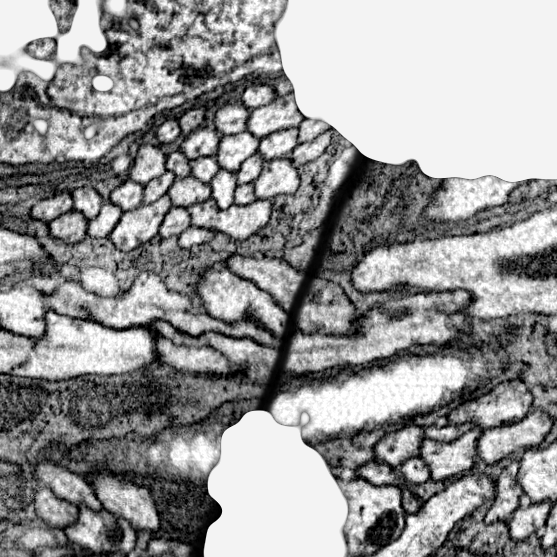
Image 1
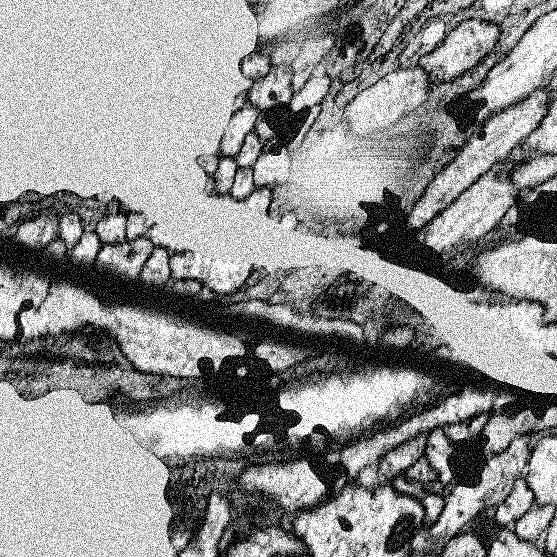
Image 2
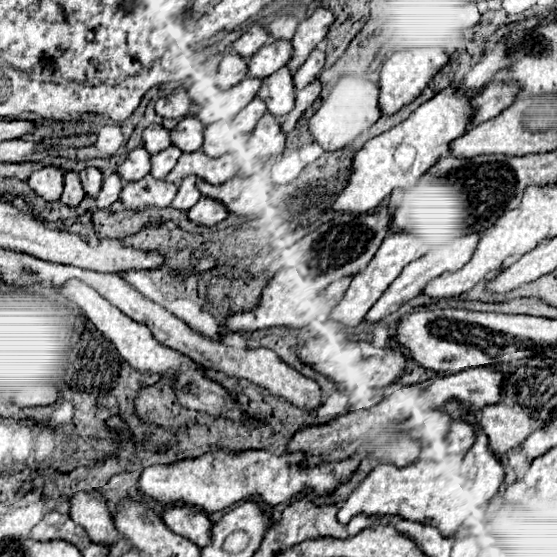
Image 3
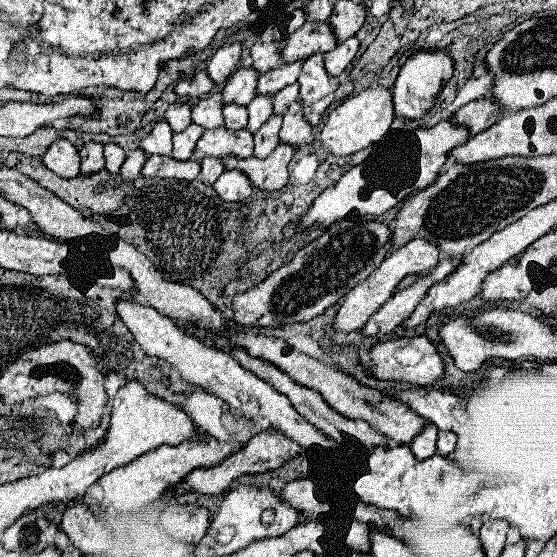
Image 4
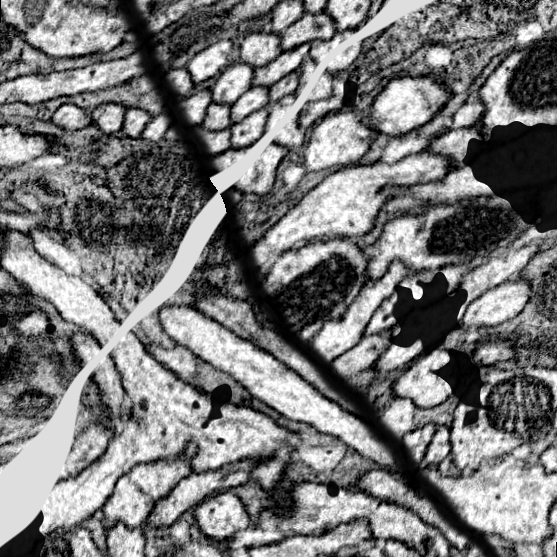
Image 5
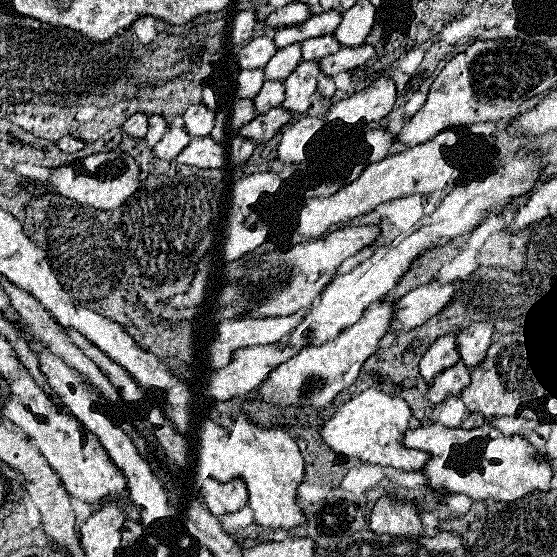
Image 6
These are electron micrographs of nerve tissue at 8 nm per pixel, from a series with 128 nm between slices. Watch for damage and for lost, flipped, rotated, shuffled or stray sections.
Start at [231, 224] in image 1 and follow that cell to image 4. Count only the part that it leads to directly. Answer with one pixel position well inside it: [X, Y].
[271, 174]

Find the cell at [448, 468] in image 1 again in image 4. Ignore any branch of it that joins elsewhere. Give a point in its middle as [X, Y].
[356, 401]

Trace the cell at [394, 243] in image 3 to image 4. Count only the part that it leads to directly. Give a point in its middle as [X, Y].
[369, 296]

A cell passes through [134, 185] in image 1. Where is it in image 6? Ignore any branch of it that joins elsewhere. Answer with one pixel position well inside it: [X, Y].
[200, 121]

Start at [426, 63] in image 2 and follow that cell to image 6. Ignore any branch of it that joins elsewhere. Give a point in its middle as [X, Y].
[373, 103]

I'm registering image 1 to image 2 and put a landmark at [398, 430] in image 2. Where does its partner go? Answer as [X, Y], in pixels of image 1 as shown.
[383, 429]

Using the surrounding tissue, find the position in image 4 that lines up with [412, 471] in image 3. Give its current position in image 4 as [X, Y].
[390, 470]

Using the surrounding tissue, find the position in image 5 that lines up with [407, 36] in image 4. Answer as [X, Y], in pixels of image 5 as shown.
[406, 50]

